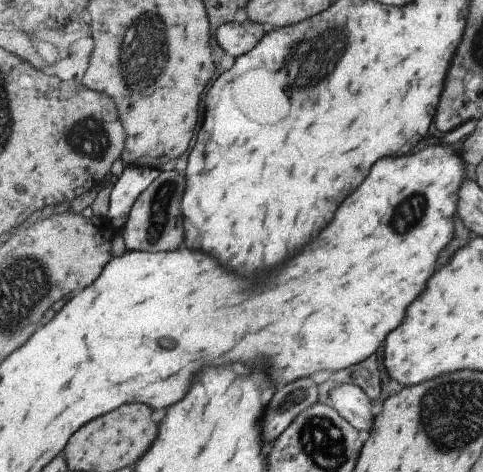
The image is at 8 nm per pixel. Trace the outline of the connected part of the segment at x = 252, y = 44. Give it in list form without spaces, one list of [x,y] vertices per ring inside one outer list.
[[[244,17],[221,26],[216,38],[224,50],[237,59],[252,52],[266,38],[266,34],[268,32],[262,24]]]

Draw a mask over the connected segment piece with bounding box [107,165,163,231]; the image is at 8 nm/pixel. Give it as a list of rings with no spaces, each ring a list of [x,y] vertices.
[[[126,165],[112,190],[107,218],[116,226],[117,231],[126,228],[138,198],[162,173],[162,168]]]

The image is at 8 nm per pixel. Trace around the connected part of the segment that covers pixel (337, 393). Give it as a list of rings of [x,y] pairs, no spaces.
[[[346,382],[330,388],[328,399],[356,430],[368,430],[372,426],[371,398],[356,384]]]

